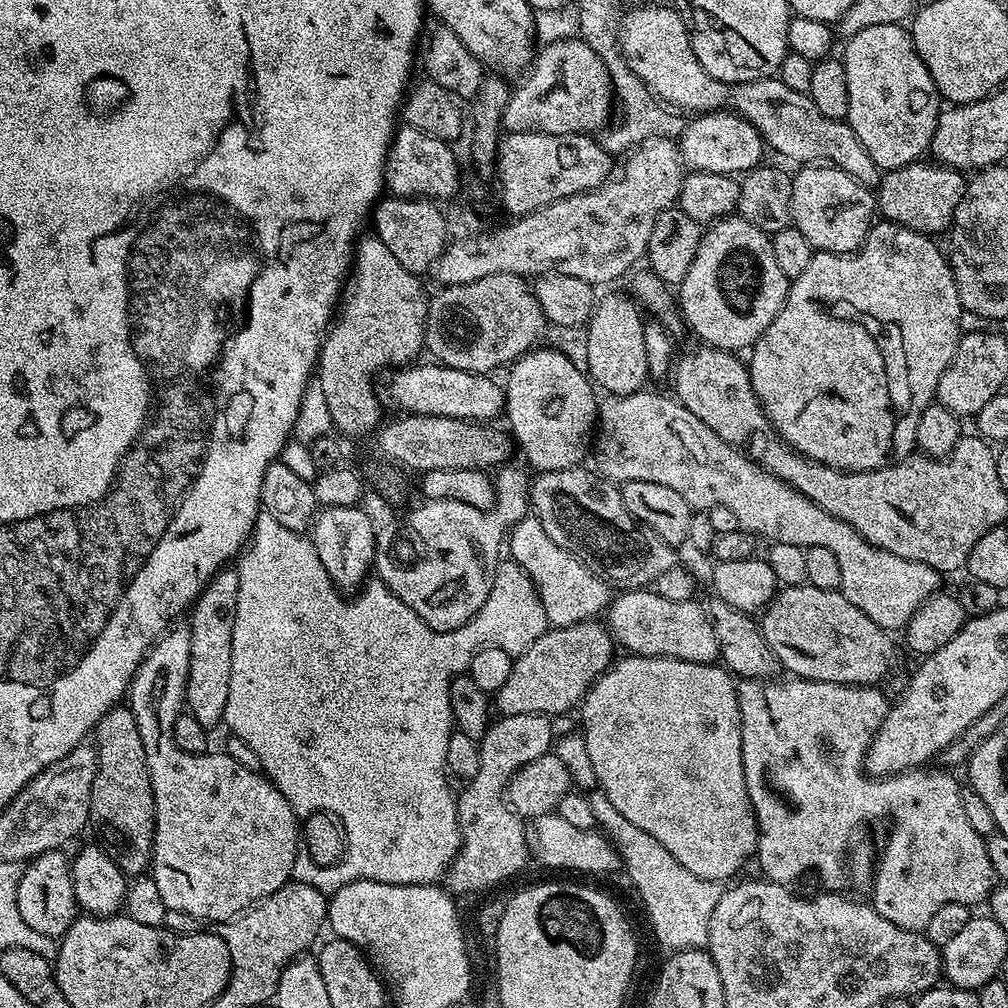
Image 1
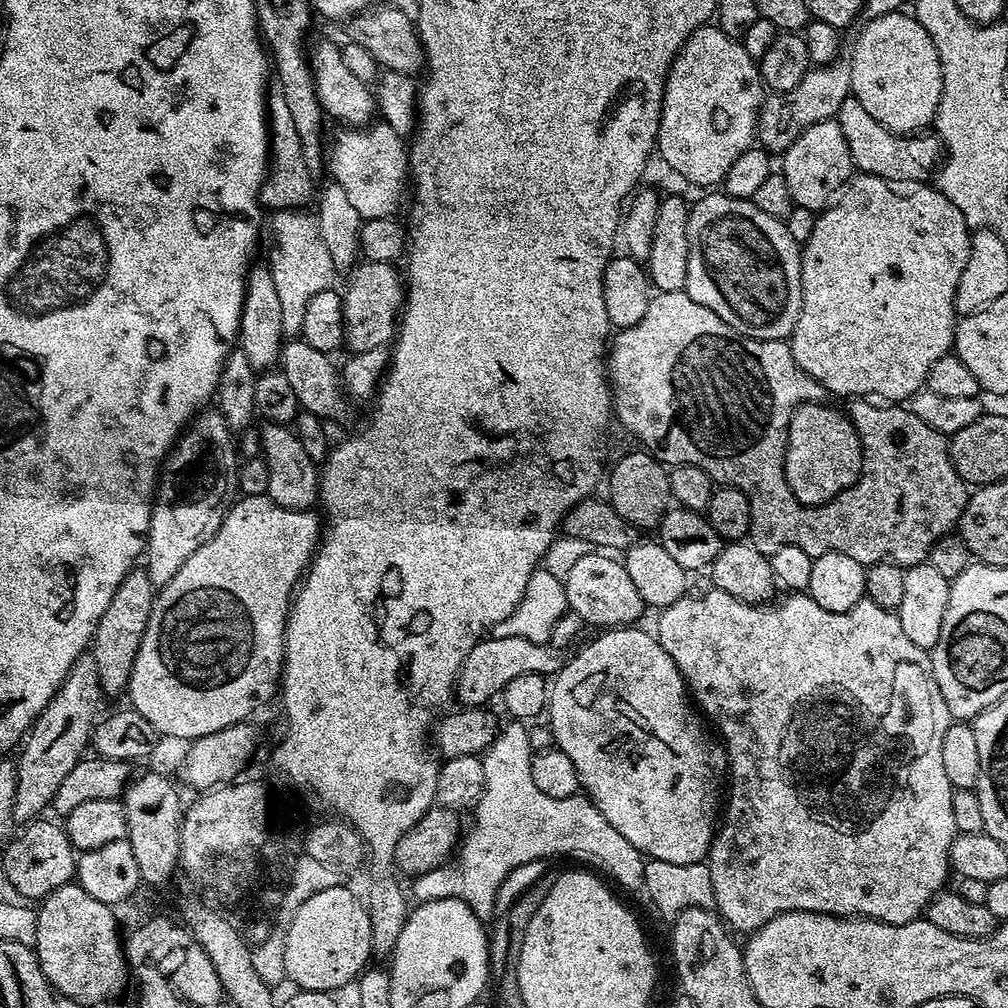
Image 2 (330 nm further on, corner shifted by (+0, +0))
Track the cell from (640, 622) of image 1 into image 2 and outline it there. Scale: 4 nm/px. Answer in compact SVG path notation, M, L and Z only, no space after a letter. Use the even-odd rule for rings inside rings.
M600 550L588 552L586 558L571 568L570 574L563 581L568 607L584 619L585 625L597 624L600 630L632 626L646 612L642 594L638 594L634 582L630 582L630 574L626 574L623 563L615 555Z

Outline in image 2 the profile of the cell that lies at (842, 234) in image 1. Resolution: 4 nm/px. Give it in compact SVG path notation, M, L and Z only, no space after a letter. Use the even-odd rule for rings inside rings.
M835 118L811 124L802 130L796 141L783 152L782 160L782 175L786 178L786 186L790 186L793 205L815 213L833 203L834 197L854 175L850 146L846 146L846 138Z

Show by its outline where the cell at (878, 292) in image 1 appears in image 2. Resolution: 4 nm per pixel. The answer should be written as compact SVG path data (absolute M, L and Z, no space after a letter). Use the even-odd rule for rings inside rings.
M853 175L846 187L839 193L838 199L829 204L817 215L814 222L814 234L802 245L800 253L800 277L802 278L802 306L798 314L798 322L790 337L794 362L810 374L833 397L843 398L879 398L884 402L904 402L915 392L927 385L930 366L938 362L938 358L949 355L953 351L956 339L956 287L962 278L962 270L966 266L966 258L970 250L970 229L964 221L962 210L954 206L954 202L946 198L935 186L916 186L905 196L899 196L891 183L877 176Z

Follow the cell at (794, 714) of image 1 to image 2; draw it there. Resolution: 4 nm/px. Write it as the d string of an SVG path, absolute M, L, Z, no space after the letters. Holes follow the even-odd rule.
M708 590L705 596L692 595L685 594L678 602L674 602L669 608L665 608L659 613L660 621L657 622L656 628L654 627L654 635L659 640L662 650L666 650L666 654L670 654L670 658L674 658L674 666L678 666L678 670L688 686L691 699L698 705L699 711L707 717L710 724L710 719L712 719L713 725L711 724L711 727L718 733L719 739L724 745L724 751L728 754L728 771L730 773L730 787L726 792L728 809L725 812L723 809L722 823L719 825L716 835L712 837L712 846L708 849L706 857L710 879L713 883L714 908L720 919L729 929L735 930L737 928L738 931L744 932L743 934L756 932L779 912L825 912L827 916L867 916L869 920L881 920L887 924L905 924L917 919L927 909L928 903L947 885L944 883L947 882L948 876L950 877L948 863L950 846L958 835L954 826L954 810L950 810L954 789L950 778L946 778L946 770L942 766L942 738L946 735L948 725L953 723L953 718L946 706L946 698L942 698L942 690L938 690L938 682L932 673L929 653L925 649L914 646L914 642L910 642L910 637L902 631L899 615L893 609L878 606L867 598L859 600L854 606L850 606L850 610L845 612L831 612L830 610L822 610L822 606L818 606L818 602L814 602L806 594L784 594L784 597L781 595L775 602L766 604L747 604L730 594L715 590Z

